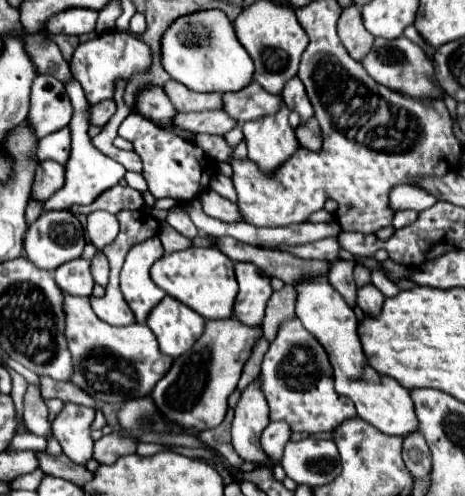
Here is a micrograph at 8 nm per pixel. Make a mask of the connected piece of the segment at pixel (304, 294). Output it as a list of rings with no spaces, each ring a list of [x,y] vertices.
[[[327,277],[305,279],[297,283],[295,289],[297,289],[295,315],[325,347],[329,361],[333,365],[335,391],[339,395],[349,397],[355,403],[359,417],[377,427],[379,431],[387,435],[407,435],[415,431],[419,421],[415,417],[409,391],[405,391],[405,387],[401,387],[395,379],[381,377],[377,375],[377,371],[373,371],[373,367],[369,367],[357,333],[357,317],[353,309],[341,299],[341,295],[329,285]]]

